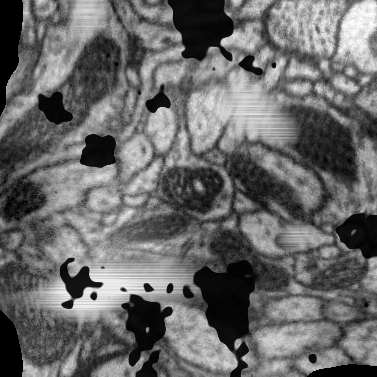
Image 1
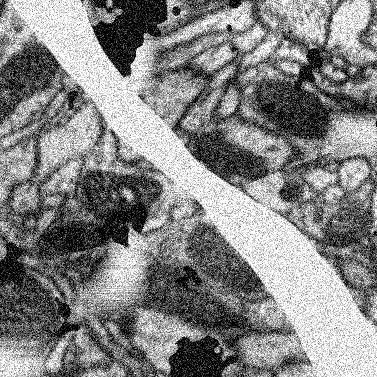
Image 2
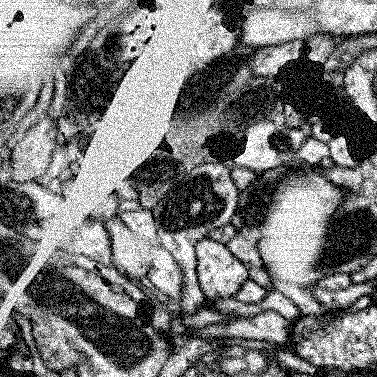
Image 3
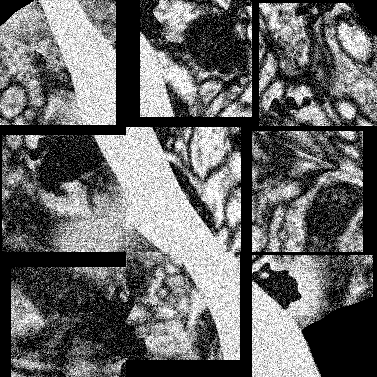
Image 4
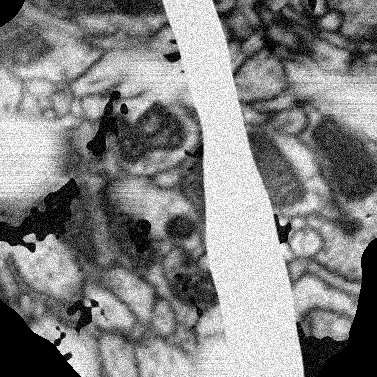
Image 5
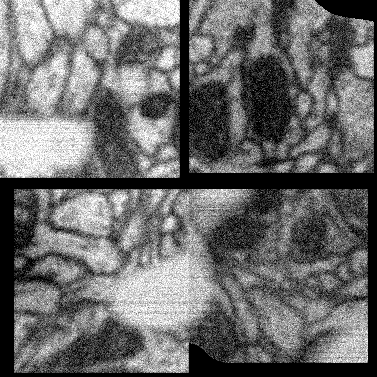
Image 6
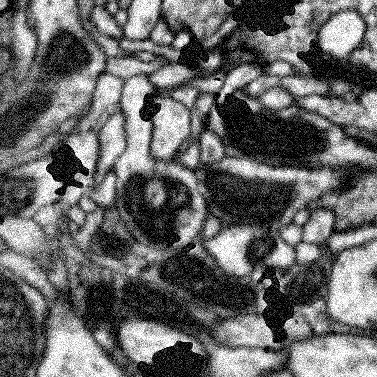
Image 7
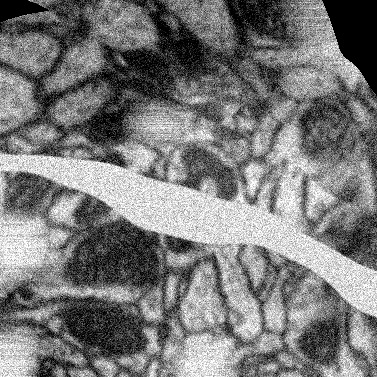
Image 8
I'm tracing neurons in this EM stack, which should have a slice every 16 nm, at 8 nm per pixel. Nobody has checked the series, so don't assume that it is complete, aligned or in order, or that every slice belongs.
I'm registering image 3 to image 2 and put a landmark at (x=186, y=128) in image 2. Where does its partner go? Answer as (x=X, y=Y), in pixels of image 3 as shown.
(x=232, y=240)

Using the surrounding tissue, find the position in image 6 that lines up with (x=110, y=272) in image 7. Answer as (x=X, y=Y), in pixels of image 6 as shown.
(x=276, y=230)

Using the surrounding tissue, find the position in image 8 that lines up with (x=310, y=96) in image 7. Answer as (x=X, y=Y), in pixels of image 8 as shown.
(x=81, y=365)

